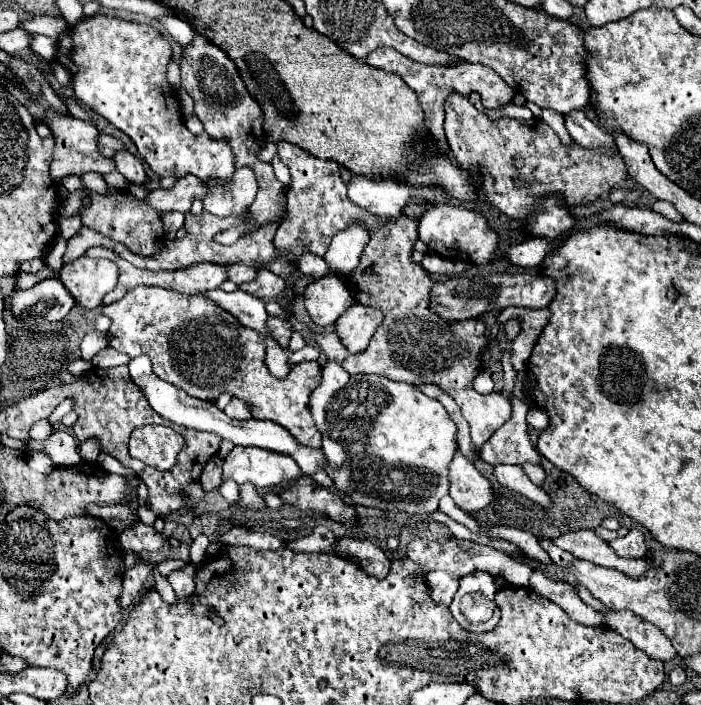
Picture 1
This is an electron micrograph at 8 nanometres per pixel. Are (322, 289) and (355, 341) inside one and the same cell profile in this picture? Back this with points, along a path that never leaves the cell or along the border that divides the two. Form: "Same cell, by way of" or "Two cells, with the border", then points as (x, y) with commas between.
Two cells, with the border (332, 327), (334, 323), (354, 303), (356, 303)

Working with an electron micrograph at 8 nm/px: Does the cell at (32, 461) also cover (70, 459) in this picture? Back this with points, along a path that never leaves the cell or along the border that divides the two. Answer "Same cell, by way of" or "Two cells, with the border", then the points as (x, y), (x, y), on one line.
Two cells, with the border (27, 454), (32, 454), (36, 451), (45, 451), (51, 457), (51, 460), (53, 460), (54, 464), (56, 465)

